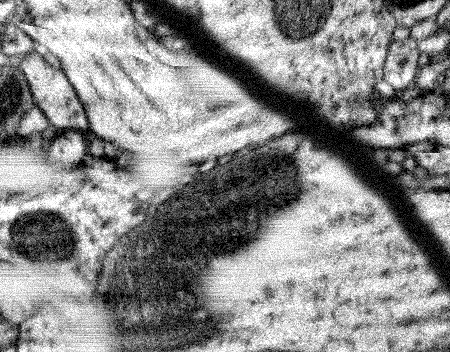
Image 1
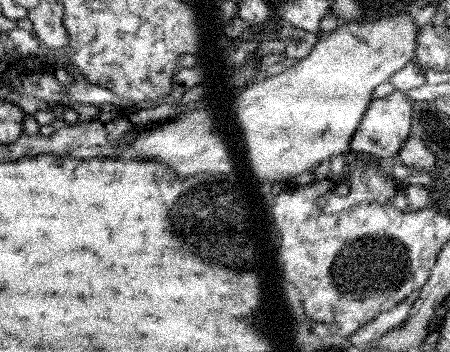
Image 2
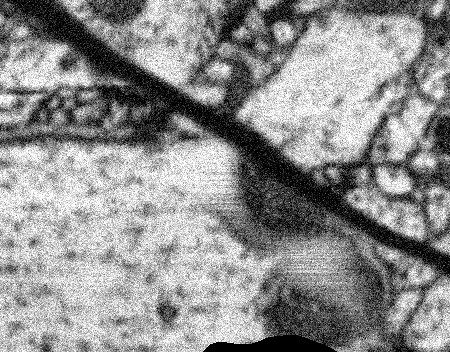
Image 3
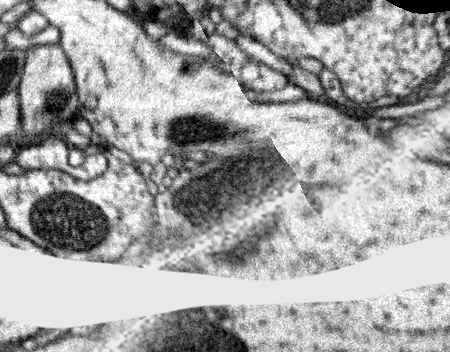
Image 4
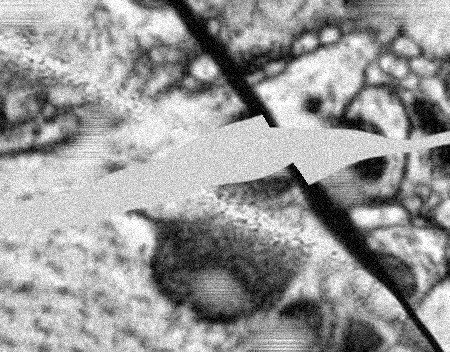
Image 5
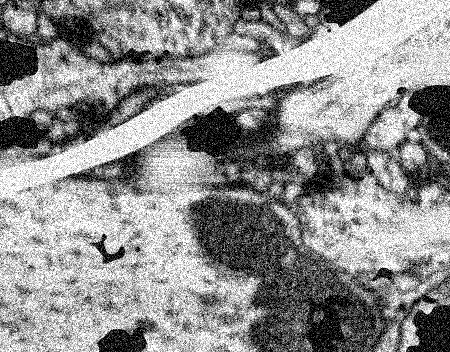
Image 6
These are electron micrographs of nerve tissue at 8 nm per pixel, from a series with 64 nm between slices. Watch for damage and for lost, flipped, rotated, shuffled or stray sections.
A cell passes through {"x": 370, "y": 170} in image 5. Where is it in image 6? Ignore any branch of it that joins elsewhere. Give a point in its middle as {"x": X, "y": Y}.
{"x": 390, "y": 129}

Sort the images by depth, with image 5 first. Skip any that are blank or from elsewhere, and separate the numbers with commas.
5, 4, 2, 1, 3, 6

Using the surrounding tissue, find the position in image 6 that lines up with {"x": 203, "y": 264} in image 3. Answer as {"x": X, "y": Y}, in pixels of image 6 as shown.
{"x": 179, "y": 291}

